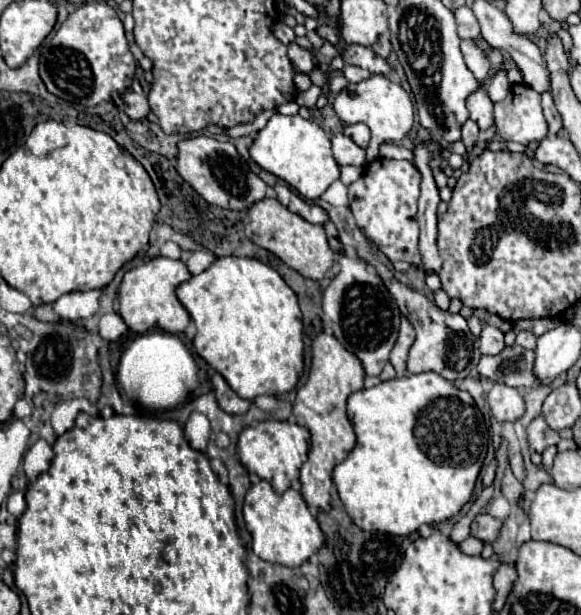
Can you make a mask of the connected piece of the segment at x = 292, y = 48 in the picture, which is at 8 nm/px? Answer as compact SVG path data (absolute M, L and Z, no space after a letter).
M294 42L288 46L288 58L292 60L292 64L294 64L294 68L296 68L298 72L310 74L310 72L316 68L312 50L304 50L304 48L300 48L300 46L294 44Z

